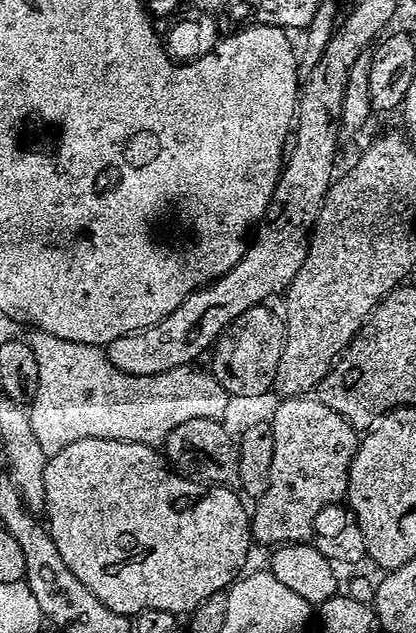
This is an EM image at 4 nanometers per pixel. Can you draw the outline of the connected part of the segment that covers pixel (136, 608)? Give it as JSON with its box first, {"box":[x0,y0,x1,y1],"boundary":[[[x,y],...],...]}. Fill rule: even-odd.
{"box":[44,437,253,615],"boundary":[[[96,437],[77,439],[77,443],[69,443],[69,447],[47,458],[44,487],[45,516],[47,515],[45,524],[61,559],[65,559],[65,567],[69,567],[69,571],[73,571],[73,575],[77,575],[77,579],[85,583],[85,587],[89,587],[89,591],[93,591],[93,595],[97,595],[97,599],[101,599],[101,603],[105,603],[105,607],[109,607],[109,611],[114,613],[134,615],[146,609],[156,609],[176,615],[182,615],[182,613],[190,615],[197,606],[205,603],[205,599],[209,599],[209,595],[217,595],[228,590],[247,565],[247,552],[253,546],[253,538],[249,509],[248,506],[247,509],[243,506],[244,498],[234,488],[225,485],[205,485],[179,476],[168,466],[164,454],[158,448],[117,439],[97,439]]]}

